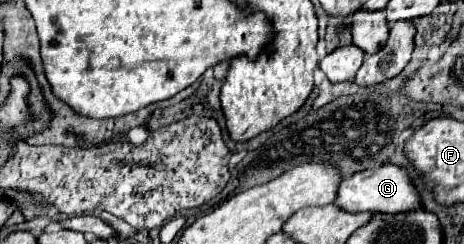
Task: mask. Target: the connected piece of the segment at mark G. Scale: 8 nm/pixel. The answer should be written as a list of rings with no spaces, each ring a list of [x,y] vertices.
[[[384,163],[380,167],[366,169],[366,171],[354,173],[352,177],[342,179],[334,203],[338,207],[342,207],[342,211],[352,211],[352,213],[360,213],[360,211],[398,213],[398,211],[410,211],[410,209],[420,207],[418,193],[414,189],[414,185],[410,183],[406,171],[398,165],[392,165],[392,163]]]

